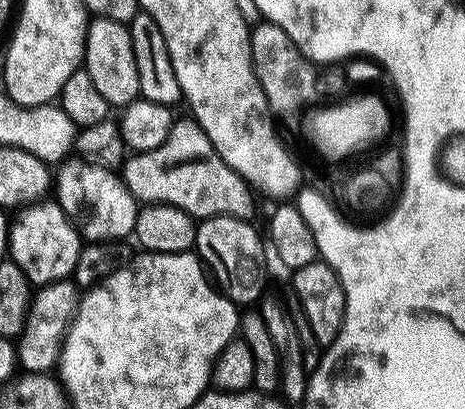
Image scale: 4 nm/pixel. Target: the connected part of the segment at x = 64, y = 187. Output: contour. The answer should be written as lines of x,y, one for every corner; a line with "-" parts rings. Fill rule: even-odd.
71,157
58,164
53,179
54,198
84,240
123,241
134,232
137,200
122,178
111,171
110,166
83,157

